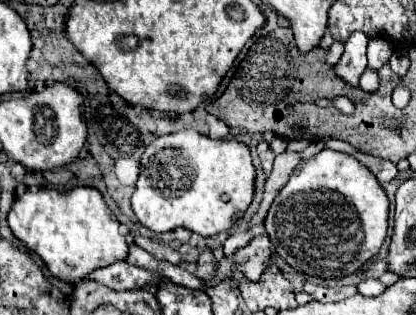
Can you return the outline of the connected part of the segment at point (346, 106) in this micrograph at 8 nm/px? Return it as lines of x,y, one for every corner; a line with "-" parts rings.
336,97
332,100
320,98
316,100
316,104
320,107
335,107
344,114
350,115
353,113
355,106
347,97

